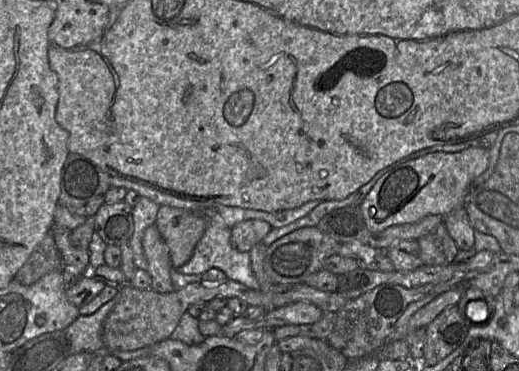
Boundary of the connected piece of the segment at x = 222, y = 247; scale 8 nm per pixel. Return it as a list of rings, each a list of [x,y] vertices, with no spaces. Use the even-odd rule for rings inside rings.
[[[111,176],[111,186],[124,187],[136,191],[139,195],[146,197],[158,205],[168,205],[175,208],[185,209],[202,214],[207,220],[207,227],[202,238],[197,243],[190,260],[176,270],[185,275],[202,275],[206,271],[216,268],[224,272],[230,280],[239,282],[251,289],[259,289],[259,282],[252,271],[249,252],[241,252],[231,244],[231,231],[234,225],[248,219],[259,219],[268,222],[272,228],[278,228],[292,223],[305,216],[312,209],[318,206],[322,200],[311,200],[293,209],[286,209],[276,212],[268,212],[257,209],[243,208],[238,206],[227,206],[215,201],[197,201],[182,199],[173,195],[162,193],[151,187],[135,183],[131,180]]]

